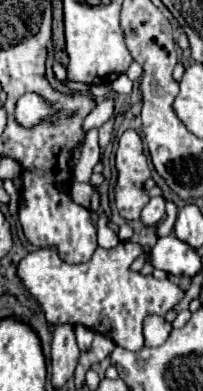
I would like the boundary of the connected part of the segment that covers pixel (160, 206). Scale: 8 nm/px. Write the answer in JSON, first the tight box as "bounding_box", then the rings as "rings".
{"bounding_box":[142,198,166,228],"rings":[[[152,198],[144,210],[142,210],[142,224],[148,228],[148,226],[156,226],[162,218],[166,216],[166,210],[164,210],[164,198]]]}

